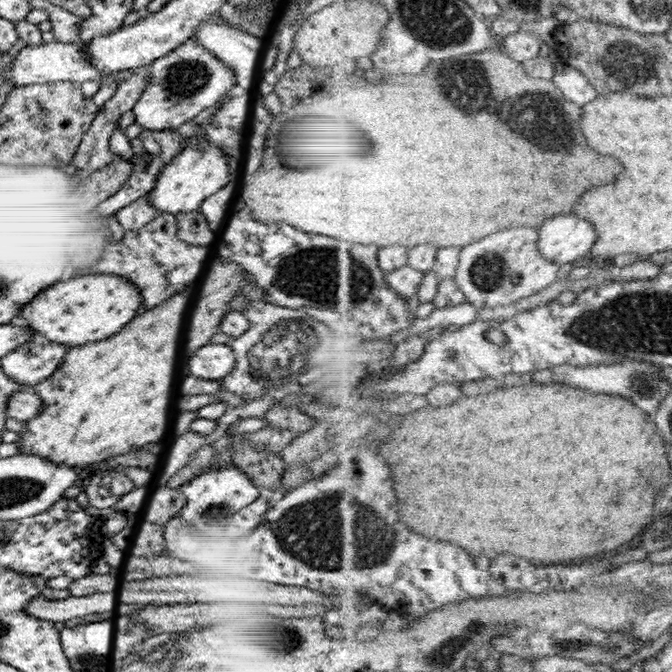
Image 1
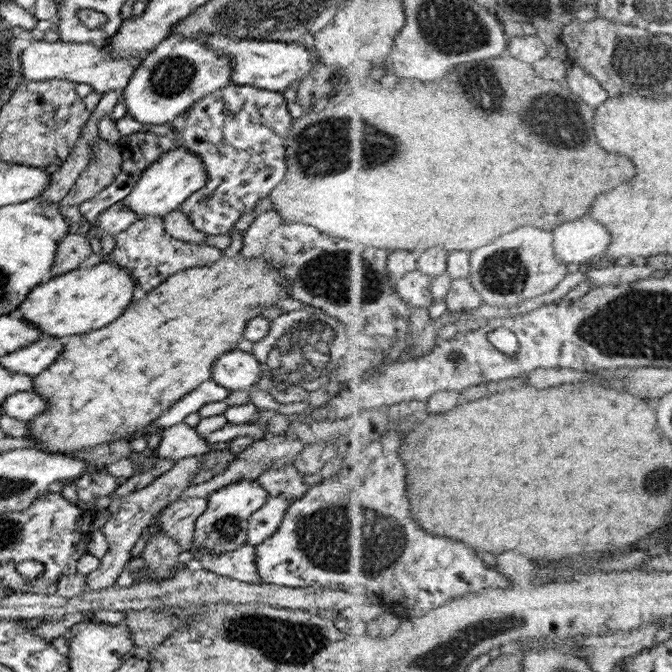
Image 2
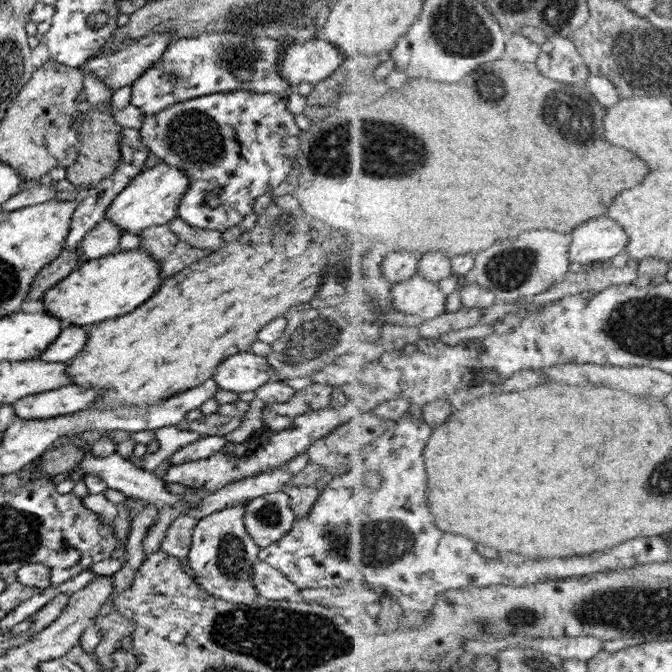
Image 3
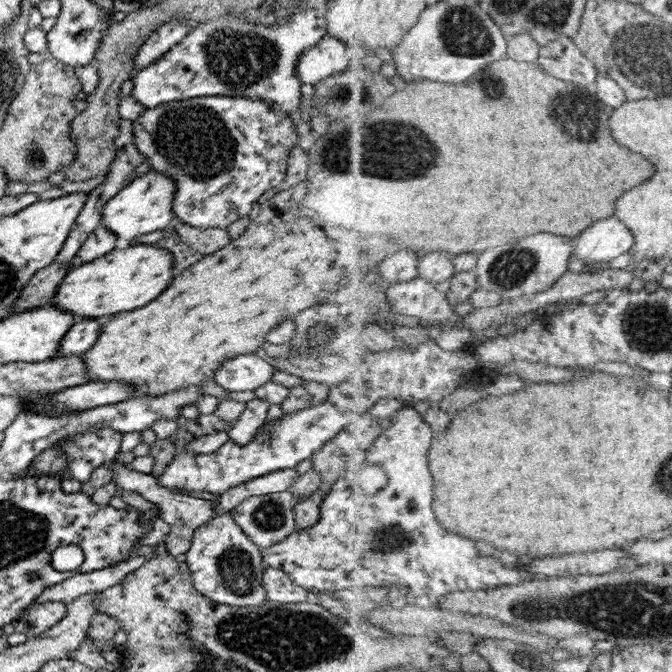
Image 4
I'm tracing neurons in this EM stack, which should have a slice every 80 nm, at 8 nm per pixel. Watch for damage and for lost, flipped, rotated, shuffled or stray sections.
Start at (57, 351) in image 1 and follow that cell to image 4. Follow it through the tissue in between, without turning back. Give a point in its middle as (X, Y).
(81, 336)

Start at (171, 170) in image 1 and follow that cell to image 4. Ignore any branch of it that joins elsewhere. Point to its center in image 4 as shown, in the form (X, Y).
(145, 205)

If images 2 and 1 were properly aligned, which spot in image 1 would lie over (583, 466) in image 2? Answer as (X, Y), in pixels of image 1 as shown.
(579, 465)

